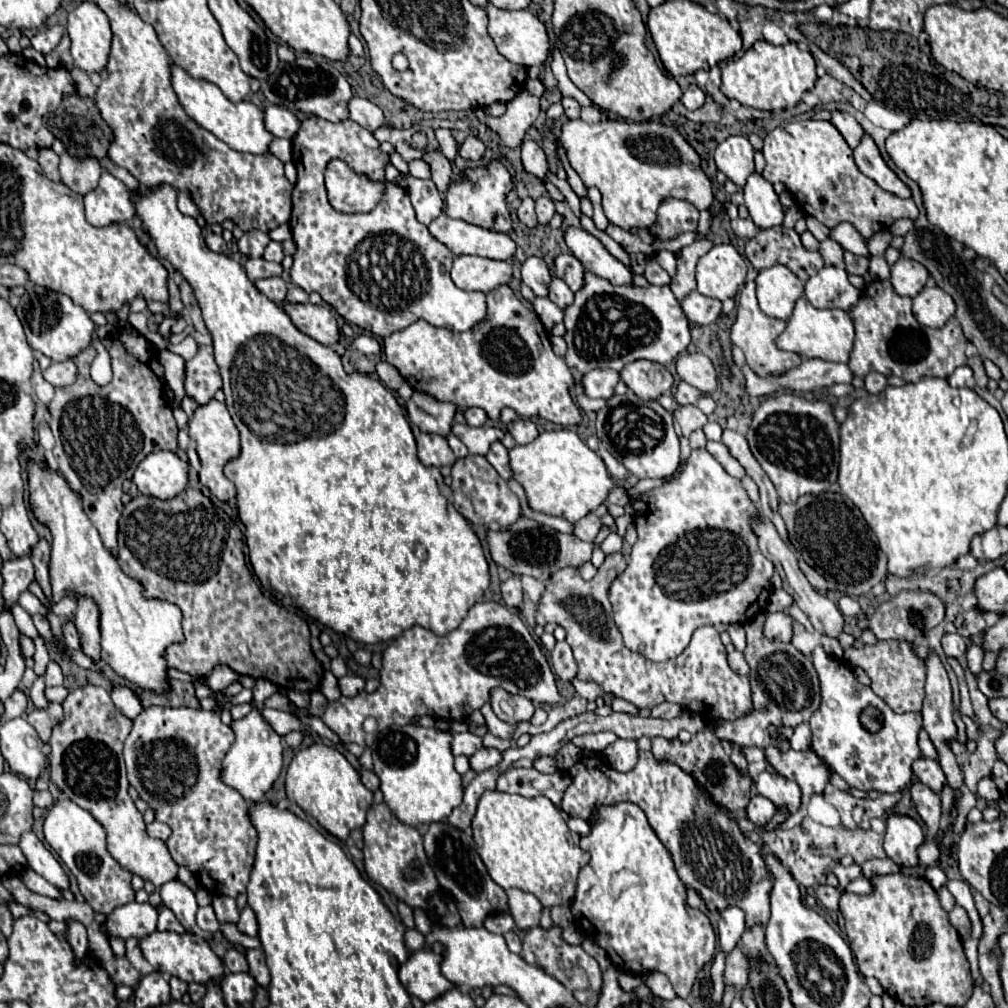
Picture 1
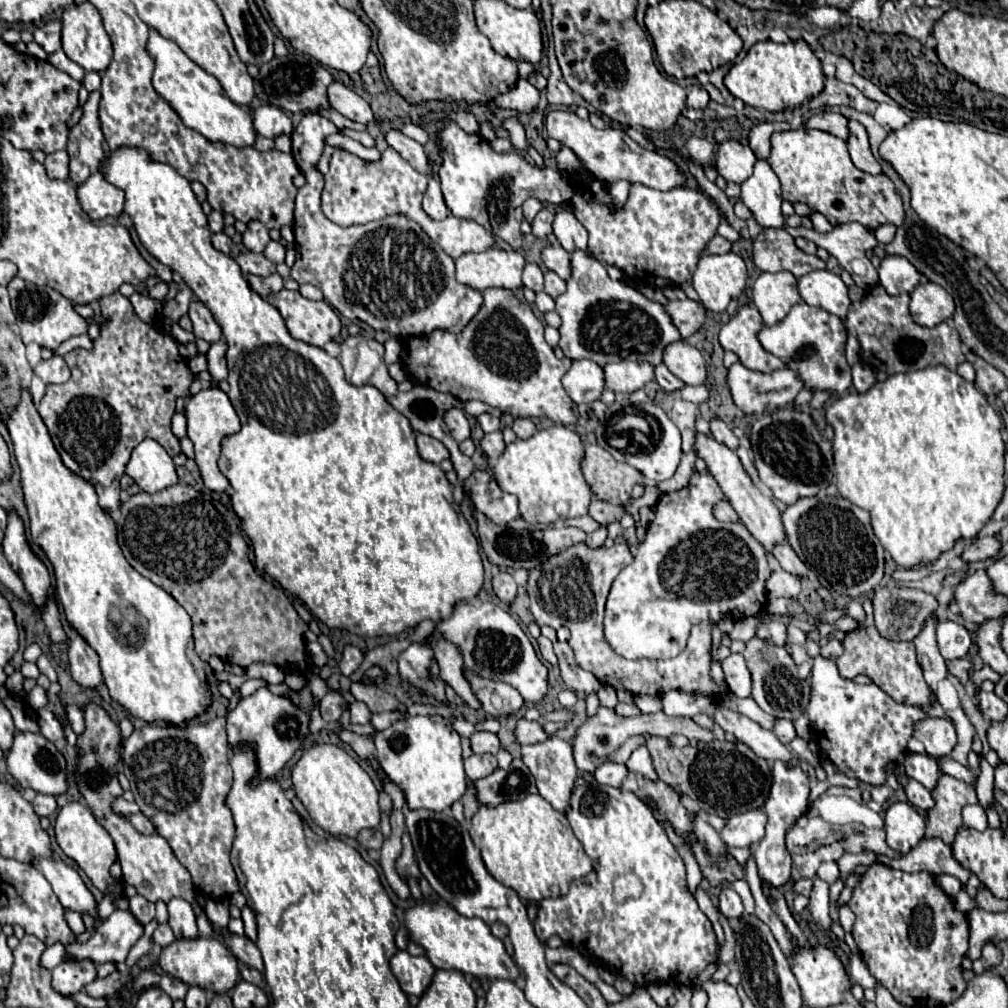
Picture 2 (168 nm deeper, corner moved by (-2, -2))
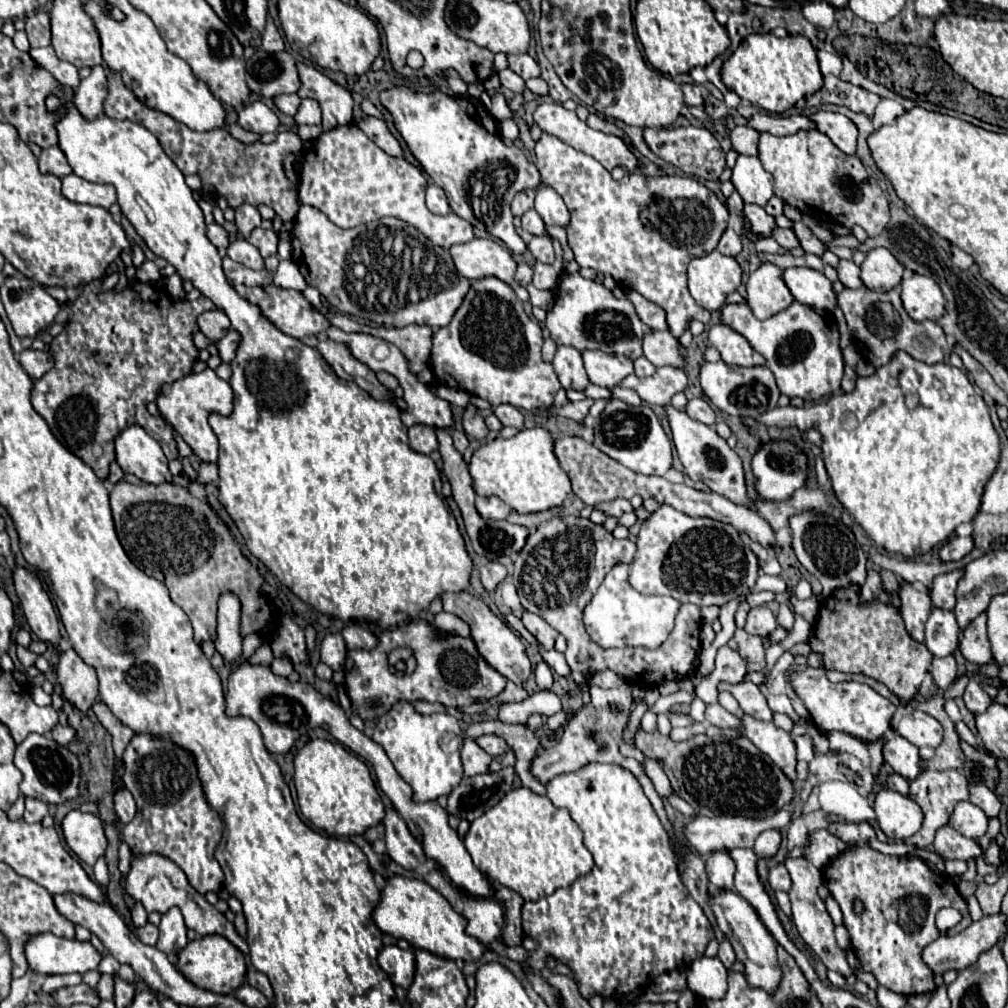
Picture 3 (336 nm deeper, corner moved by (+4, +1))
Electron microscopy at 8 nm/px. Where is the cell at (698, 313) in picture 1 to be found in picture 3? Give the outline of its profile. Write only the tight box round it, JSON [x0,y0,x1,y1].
[628,290,666,330]

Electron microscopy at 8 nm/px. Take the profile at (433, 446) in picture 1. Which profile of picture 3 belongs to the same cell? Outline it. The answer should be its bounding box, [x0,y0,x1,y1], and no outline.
[408,426,438,454]

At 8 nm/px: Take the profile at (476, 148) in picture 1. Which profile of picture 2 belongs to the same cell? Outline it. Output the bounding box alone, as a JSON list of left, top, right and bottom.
[456,110,480,134]

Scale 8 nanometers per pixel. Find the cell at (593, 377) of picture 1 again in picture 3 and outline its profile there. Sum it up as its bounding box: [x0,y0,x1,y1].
[552,346,590,390]

